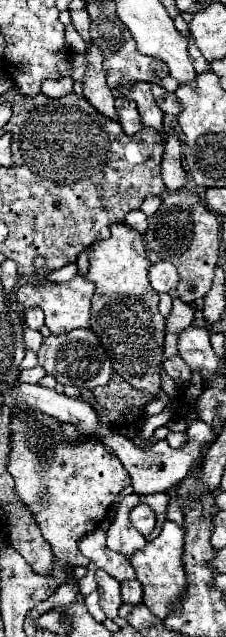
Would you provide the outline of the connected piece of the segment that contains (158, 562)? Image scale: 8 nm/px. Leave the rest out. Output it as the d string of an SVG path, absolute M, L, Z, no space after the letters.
M165 521L161 533L153 541L149 541L143 549L131 555L131 565L137 573L137 581L143 585L143 603L155 617L165 619L171 603L181 599L185 591L185 571L181 565L181 553L183 553L183 529L173 521Z

